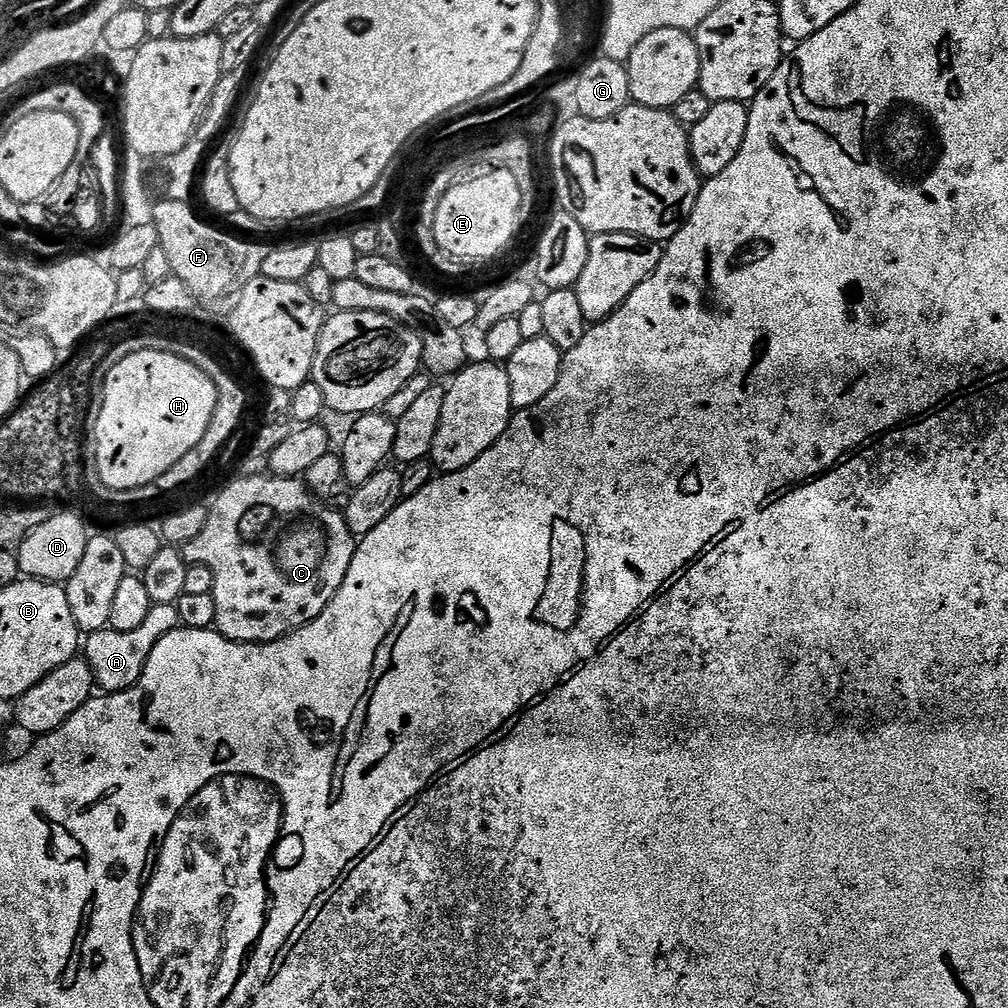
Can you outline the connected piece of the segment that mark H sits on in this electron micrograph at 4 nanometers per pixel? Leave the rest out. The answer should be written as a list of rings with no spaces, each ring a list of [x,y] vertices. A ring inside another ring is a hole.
[[[142,350],[122,358],[108,372],[102,385],[100,413],[94,416],[94,439],[96,442],[96,465],[102,482],[114,490],[134,490],[154,484],[174,462],[186,458],[202,434],[210,426],[216,409],[217,393],[214,382],[194,362],[186,362],[162,350]]]

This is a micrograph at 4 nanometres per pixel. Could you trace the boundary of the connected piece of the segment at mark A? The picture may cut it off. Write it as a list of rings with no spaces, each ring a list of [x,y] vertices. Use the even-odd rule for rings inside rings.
[[[153,604],[150,614],[142,621],[142,626],[135,630],[119,632],[107,627],[97,632],[87,633],[82,644],[82,658],[90,666],[96,679],[96,688],[101,693],[121,692],[138,682],[142,678],[142,670],[146,666],[146,658],[150,658],[150,650],[166,638],[176,628],[181,627],[178,610],[175,604]]]

